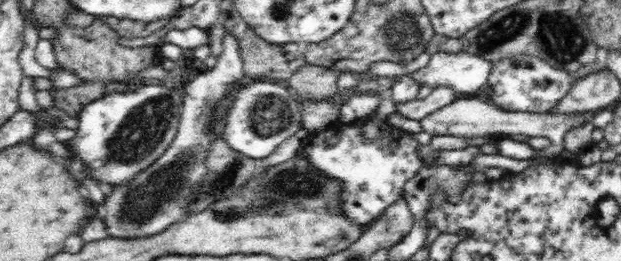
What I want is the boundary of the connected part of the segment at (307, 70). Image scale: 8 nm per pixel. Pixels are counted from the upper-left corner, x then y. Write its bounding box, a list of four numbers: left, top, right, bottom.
[284,62,340,99]

